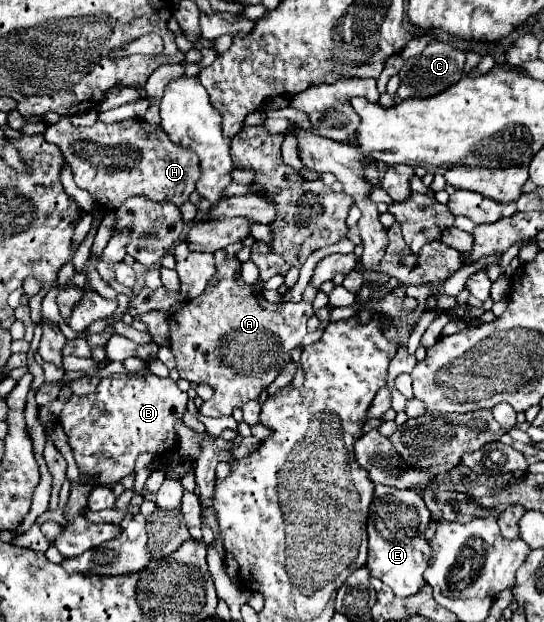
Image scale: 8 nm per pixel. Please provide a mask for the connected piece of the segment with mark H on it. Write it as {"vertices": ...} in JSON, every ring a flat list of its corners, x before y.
{"vertices":[[61,117,59,123,47,127,43,137,63,151,77,187,89,191,103,209,119,209,135,195,143,195,155,203,171,201,181,207,189,201,199,179,199,157,193,151,175,147,161,125,149,125,143,119,127,119,111,125,97,121,93,127,77,129,67,117]]}

